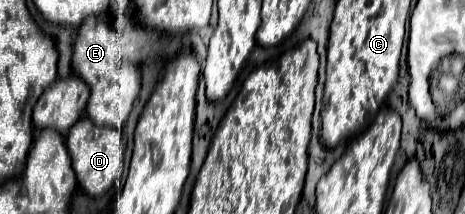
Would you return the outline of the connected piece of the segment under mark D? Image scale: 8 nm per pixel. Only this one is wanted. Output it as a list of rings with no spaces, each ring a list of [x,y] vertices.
[[[82,118],[68,130],[66,136],[66,146],[72,158],[72,168],[76,172],[76,178],[80,186],[90,194],[90,196],[102,196],[106,194],[116,178],[122,176],[122,136],[118,130],[112,130],[112,126],[94,126],[90,118]]]

